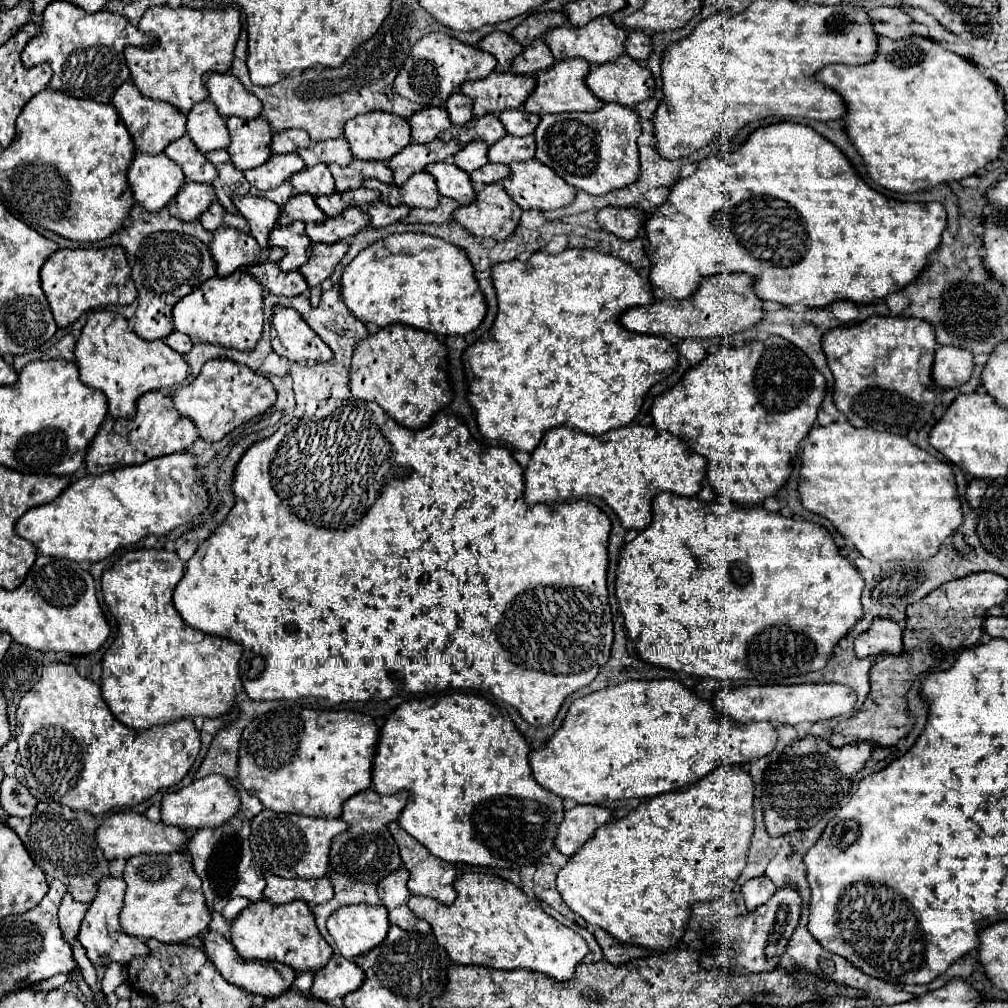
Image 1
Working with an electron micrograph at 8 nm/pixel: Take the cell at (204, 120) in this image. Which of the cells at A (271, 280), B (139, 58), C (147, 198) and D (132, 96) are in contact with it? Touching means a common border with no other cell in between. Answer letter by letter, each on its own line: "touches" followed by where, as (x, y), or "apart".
A: apart
B: touches (195, 104)
C: apart
D: touches (186, 123)

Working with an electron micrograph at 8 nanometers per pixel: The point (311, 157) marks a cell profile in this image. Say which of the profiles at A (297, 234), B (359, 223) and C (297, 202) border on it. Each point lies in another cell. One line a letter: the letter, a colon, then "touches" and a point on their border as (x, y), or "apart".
A: apart
B: apart
C: apart

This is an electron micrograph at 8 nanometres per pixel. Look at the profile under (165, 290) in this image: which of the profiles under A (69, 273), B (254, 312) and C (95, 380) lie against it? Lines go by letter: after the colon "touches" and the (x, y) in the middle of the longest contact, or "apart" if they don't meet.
A: touches (133, 280)
B: touches (184, 296)
C: touches (144, 338)

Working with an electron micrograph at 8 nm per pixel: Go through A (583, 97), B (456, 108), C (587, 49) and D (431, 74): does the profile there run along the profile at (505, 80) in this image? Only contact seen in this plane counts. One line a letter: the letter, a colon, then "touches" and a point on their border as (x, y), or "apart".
A: touches (532, 92)
B: touches (469, 98)
C: apart
D: touches (476, 80)

